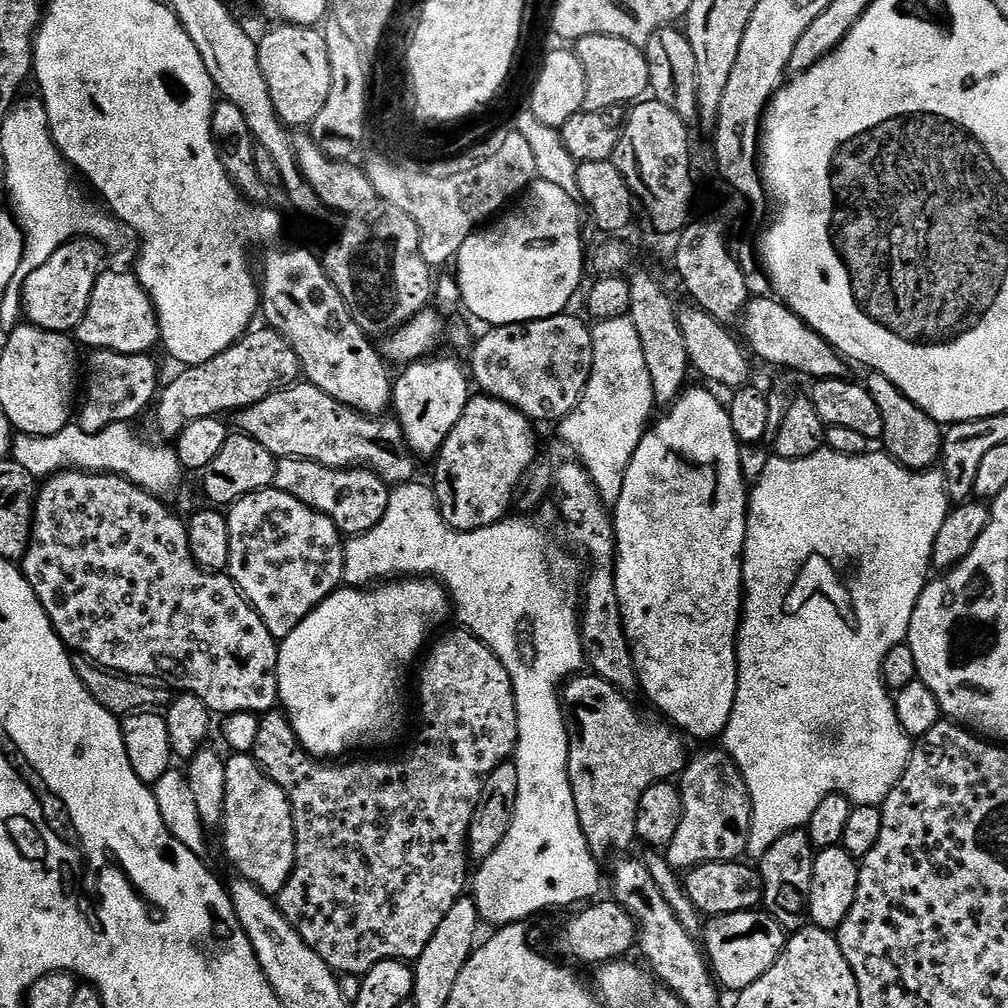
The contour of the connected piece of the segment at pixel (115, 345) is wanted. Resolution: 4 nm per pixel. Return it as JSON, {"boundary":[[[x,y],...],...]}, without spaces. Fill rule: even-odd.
{"boundary":[[[108,271],[100,273],[86,318],[82,318],[75,330],[75,339],[81,345],[84,343],[88,350],[139,356],[151,353],[151,348],[161,343],[160,322],[156,317],[156,308],[152,304],[151,296],[140,285],[140,279],[131,271]]]}

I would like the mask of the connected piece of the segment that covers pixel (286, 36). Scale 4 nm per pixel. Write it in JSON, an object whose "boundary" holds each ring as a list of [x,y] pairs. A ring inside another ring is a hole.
{"boundary":[[[283,22],[272,26],[272,29],[265,34],[264,37],[259,37],[258,40],[258,62],[262,66],[262,74],[266,78],[266,87],[270,90],[270,98],[274,102],[274,110],[278,114],[278,118],[289,129],[295,130],[303,126],[311,126],[314,118],[318,118],[318,114],[322,111],[322,106],[326,106],[326,98],[330,98],[330,54],[326,50],[326,38],[323,31],[319,27],[309,26],[306,24],[285,24]]]}

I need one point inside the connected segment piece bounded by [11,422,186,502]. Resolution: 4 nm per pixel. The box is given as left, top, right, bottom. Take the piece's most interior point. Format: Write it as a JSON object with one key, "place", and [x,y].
{"place":[118,448]}

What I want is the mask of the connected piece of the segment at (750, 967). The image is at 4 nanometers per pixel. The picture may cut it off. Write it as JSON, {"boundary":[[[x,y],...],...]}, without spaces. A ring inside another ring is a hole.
{"boundary":[[[763,910],[713,916],[703,925],[703,934],[702,948],[717,985],[724,990],[729,988],[732,994],[739,994],[746,986],[758,982],[758,978],[774,966],[786,943],[784,927]]]}

